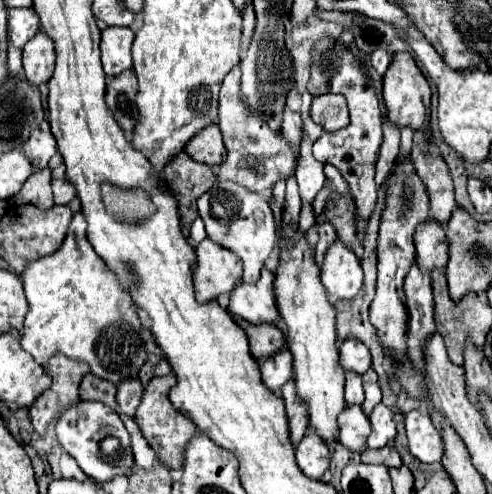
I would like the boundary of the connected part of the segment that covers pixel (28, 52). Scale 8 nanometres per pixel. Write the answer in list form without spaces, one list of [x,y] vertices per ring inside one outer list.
[[[38,32],[22,50],[22,64],[26,78],[32,82],[48,82],[54,72],[54,42],[44,32]]]

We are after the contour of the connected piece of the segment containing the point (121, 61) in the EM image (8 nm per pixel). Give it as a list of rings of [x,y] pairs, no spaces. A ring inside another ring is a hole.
[[[106,28],[102,30],[102,66],[106,76],[118,76],[132,68],[130,48],[134,32],[130,28]]]

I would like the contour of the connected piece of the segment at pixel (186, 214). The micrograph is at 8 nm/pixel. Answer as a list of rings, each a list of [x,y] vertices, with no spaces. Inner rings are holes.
[[[180,152],[166,164],[164,180],[178,198],[182,224],[192,224],[198,218],[196,200],[214,184],[212,168],[194,162],[186,152]]]

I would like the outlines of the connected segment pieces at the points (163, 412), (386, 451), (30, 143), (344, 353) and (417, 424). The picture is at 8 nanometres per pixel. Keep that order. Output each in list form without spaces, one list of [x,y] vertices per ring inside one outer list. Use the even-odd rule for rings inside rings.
[[[172,374],[166,376],[154,376],[142,392],[142,400],[136,408],[134,414],[134,422],[138,424],[142,436],[146,438],[146,442],[150,444],[150,448],[156,452],[156,456],[160,458],[160,462],[170,468],[170,470],[180,470],[182,468],[182,452],[184,452],[184,444],[190,440],[192,434],[196,434],[196,426],[192,424],[192,420],[188,420],[180,410],[176,410],[172,406],[172,402],[168,400],[168,388],[176,384],[176,378]]]
[[[384,446],[380,450],[364,450],[362,452],[364,464],[402,464],[398,452],[394,446]]]
[[[32,130],[30,138],[24,142],[24,154],[28,156],[28,160],[32,162],[32,166],[36,170],[46,168],[48,160],[54,156],[54,152],[56,152],[56,140],[50,132]]]
[[[348,338],[342,346],[340,346],[340,366],[344,370],[352,370],[356,374],[364,374],[370,366],[370,352],[368,348],[356,340],[356,338]]]
[[[412,410],[404,416],[404,426],[410,442],[410,452],[420,462],[426,462],[426,464],[440,462],[440,456],[444,454],[444,444],[430,416],[422,414],[420,410]]]

